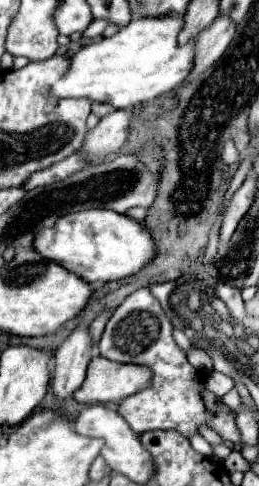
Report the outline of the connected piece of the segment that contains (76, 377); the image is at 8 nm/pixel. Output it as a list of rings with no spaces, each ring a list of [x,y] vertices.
[[[81,324],[57,350],[53,378],[51,378],[51,390],[55,400],[69,398],[83,384],[85,370],[91,360],[89,358],[91,348],[93,344],[89,338],[89,326]]]

